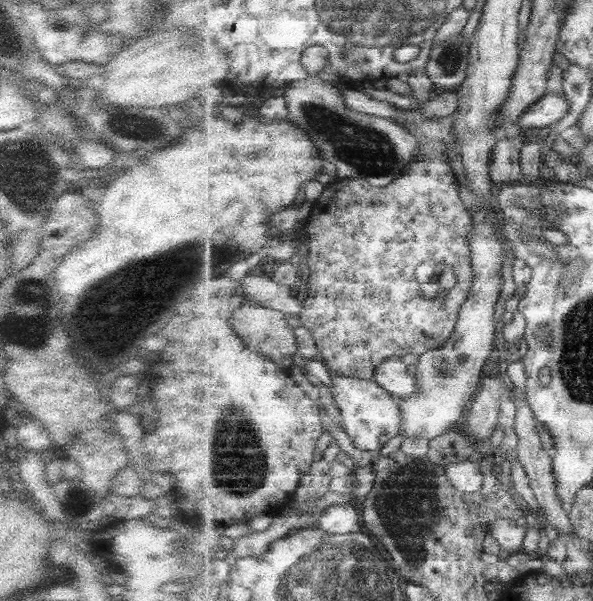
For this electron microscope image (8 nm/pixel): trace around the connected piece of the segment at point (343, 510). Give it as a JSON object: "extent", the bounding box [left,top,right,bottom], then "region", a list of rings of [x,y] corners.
{"extent":[316,503,361,534],"region":[[[354,503],[334,504],[320,515],[316,527],[329,534],[352,533],[361,529],[361,514]]]}

